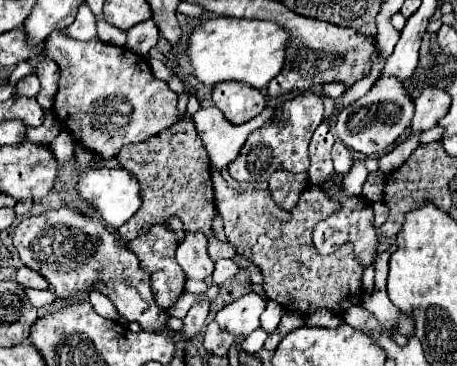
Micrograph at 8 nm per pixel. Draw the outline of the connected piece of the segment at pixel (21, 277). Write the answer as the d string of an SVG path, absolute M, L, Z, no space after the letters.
M22 266L22 268L16 272L16 282L22 284L22 286L26 286L26 288L36 288L36 290L48 290L48 288L50 288L50 286L46 284L46 280L44 280L38 272L34 272L34 270L26 268L26 266Z

